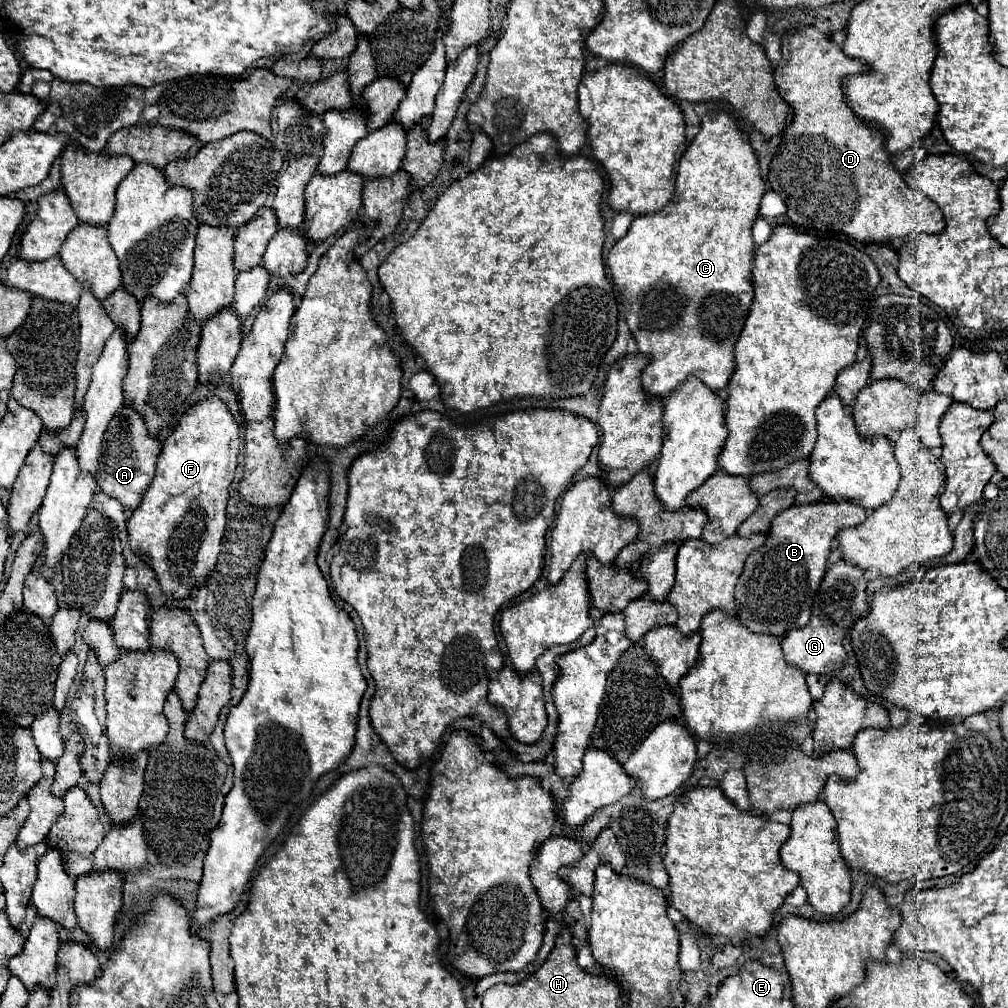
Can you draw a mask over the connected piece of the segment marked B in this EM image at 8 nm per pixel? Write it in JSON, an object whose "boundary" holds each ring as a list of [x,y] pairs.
{"boundary":[[[830,499],[810,505],[792,505],[776,515],[764,545],[752,551],[738,579],[738,619],[754,633],[784,635],[792,627],[804,627],[810,621],[810,607],[826,573],[830,541],[838,531],[862,523],[866,515],[864,507],[856,507],[856,503],[836,503]]]}

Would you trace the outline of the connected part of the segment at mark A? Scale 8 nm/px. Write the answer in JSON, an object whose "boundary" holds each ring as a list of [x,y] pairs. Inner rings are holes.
{"boundary":[[[122,407],[114,417],[112,423],[108,423],[108,431],[104,433],[102,443],[102,461],[100,471],[96,473],[98,487],[116,497],[122,505],[134,509],[140,505],[144,491],[152,483],[154,469],[156,469],[156,457],[160,455],[160,439],[148,435],[148,427],[144,427],[144,419],[132,411],[132,407]]]}

